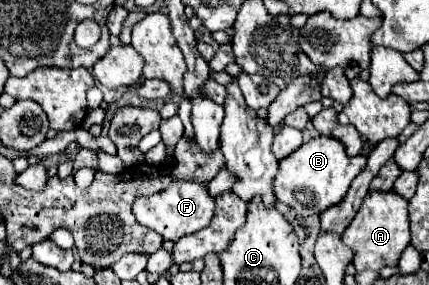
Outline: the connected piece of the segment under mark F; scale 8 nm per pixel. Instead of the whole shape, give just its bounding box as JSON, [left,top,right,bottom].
[133,179,215,241]

